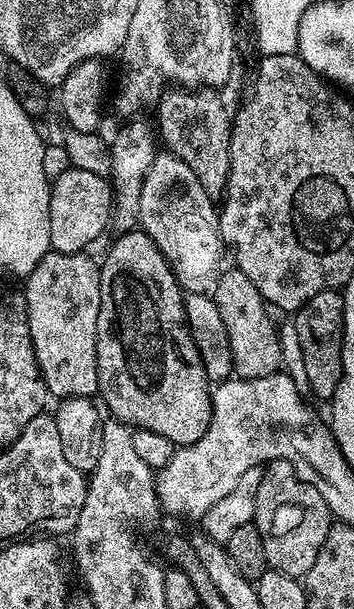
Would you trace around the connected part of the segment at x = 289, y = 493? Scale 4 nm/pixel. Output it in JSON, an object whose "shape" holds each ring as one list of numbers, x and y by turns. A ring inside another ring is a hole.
{"shape":[[274,459,263,467,253,522,265,545,268,568,299,579,313,569,313,561,317,561,317,553,321,553,321,545,329,537,333,516,325,505,325,497,296,473,288,459]]}

